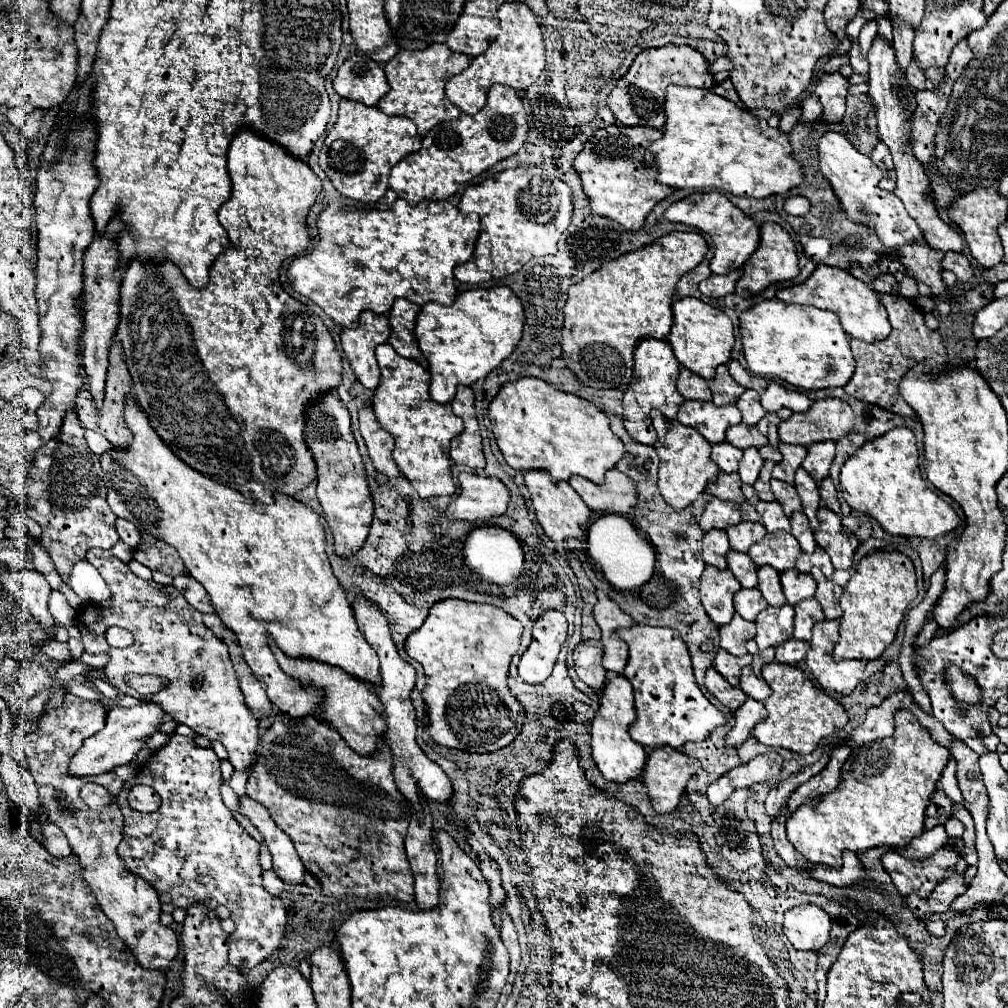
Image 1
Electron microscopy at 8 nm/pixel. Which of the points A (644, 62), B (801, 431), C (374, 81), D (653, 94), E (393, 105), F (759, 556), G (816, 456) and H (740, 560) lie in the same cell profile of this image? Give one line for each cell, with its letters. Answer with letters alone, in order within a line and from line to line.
A D
B
C
E
F
G
H

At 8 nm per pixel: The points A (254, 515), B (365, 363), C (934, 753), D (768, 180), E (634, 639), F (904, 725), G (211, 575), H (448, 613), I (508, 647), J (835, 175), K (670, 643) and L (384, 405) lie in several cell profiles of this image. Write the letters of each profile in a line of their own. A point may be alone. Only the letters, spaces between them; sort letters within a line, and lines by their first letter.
A G
B
C F
D
E K
H I
J
L

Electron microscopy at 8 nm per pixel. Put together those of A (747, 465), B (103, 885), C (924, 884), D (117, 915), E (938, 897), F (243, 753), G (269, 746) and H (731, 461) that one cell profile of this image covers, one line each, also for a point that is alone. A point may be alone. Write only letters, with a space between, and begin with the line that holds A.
A
B D
C
E
F
G
H

